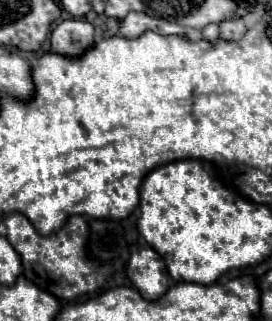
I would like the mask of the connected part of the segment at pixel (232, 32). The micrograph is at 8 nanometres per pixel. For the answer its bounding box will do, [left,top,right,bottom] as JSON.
[220,20,246,42]

